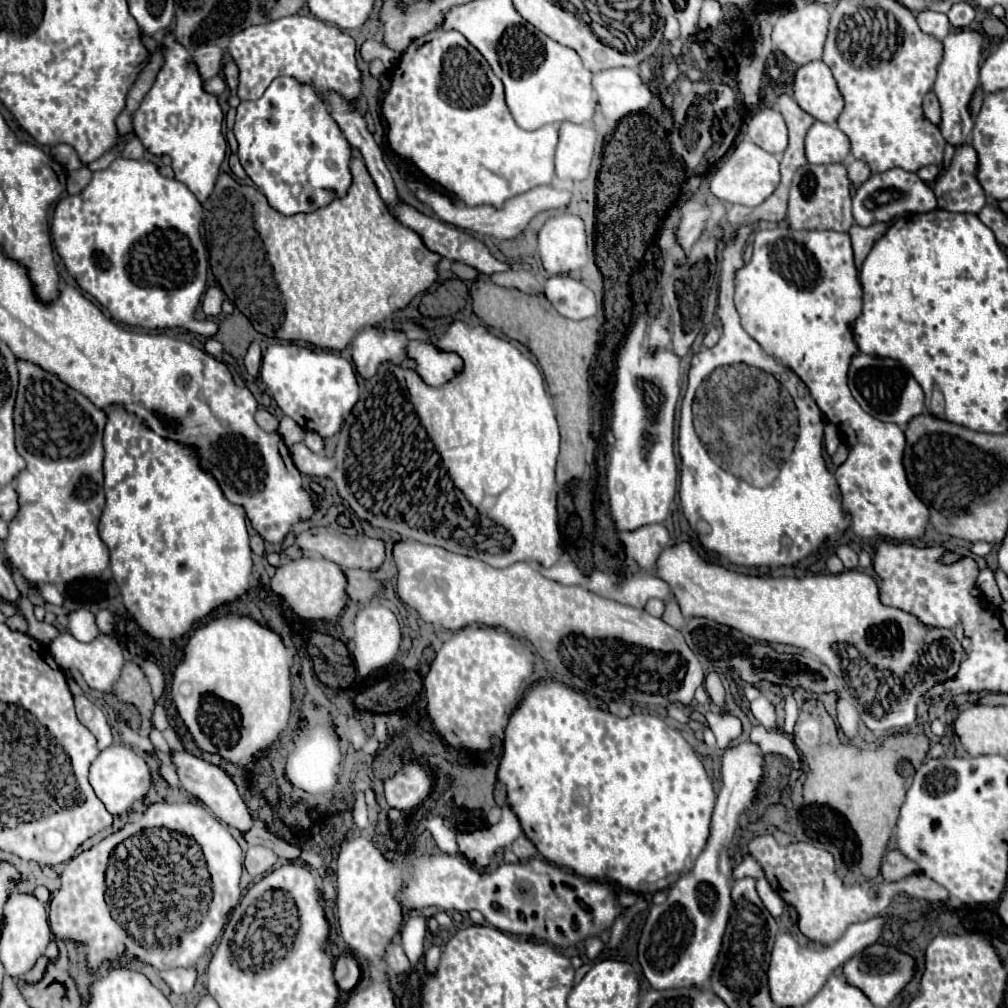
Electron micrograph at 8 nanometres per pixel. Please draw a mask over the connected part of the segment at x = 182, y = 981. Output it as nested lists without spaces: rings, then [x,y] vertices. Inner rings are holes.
[[[193,967],[191,969],[169,969],[169,971],[161,971],[159,977],[171,987],[173,993],[181,995],[181,993],[191,993],[193,991],[197,973],[195,973]]]

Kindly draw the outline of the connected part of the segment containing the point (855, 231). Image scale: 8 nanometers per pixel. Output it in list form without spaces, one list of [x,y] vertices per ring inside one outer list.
[[[875,223],[871,227],[861,227],[861,225],[853,225],[849,229],[851,235],[851,245],[853,245],[853,253],[855,253],[855,265],[859,271],[859,265],[863,265],[863,257],[867,257],[867,253],[871,251],[871,245],[883,237],[883,233],[887,231],[889,223]]]

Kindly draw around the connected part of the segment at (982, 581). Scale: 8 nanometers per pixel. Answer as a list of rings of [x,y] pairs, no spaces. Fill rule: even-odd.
[[[989,567],[980,571],[976,581],[977,588],[984,592],[983,596],[991,601],[991,595],[995,597],[995,601],[1001,601],[1001,593],[999,593],[999,587],[997,587],[997,581],[995,581],[995,573],[993,569]]]

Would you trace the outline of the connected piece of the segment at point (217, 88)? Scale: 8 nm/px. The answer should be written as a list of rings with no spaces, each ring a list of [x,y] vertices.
[[[219,75],[219,77],[211,77],[211,81],[205,81],[203,83],[203,89],[207,89],[207,93],[221,95],[227,89],[227,85],[221,81],[221,75]]]

